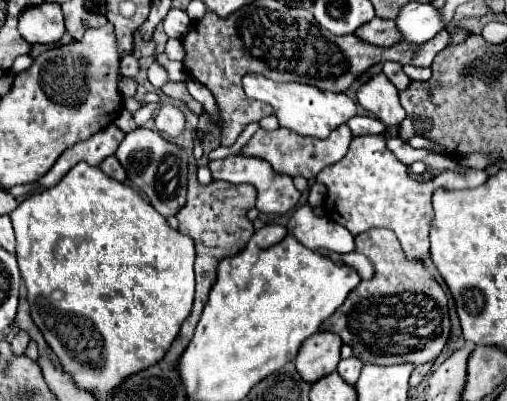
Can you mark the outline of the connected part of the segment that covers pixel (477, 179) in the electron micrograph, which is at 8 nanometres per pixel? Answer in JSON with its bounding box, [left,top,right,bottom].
[316,135,490,263]

